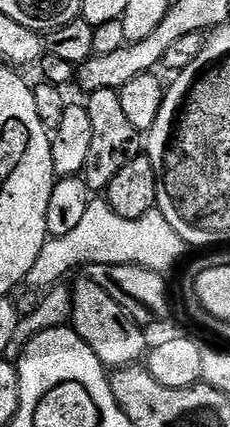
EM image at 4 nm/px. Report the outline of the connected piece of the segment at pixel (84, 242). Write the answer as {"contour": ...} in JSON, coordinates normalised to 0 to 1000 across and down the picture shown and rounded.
{"contour":[[[409,464],[396,466],[365,513],[300,548],[204,560],[139,632],[122,632],[109,663],[148,674],[213,679],[283,658],[283,646],[317,628],[352,630],[387,618],[587,618],[722,642],[735,628],[770,623],[774,607],[809,588],[809,564],[783,557],[783,548],[765,548],[765,539],[748,539],[730,511],[713,511],[704,496],[665,492],[587,515],[530,511],[457,466]]]}

